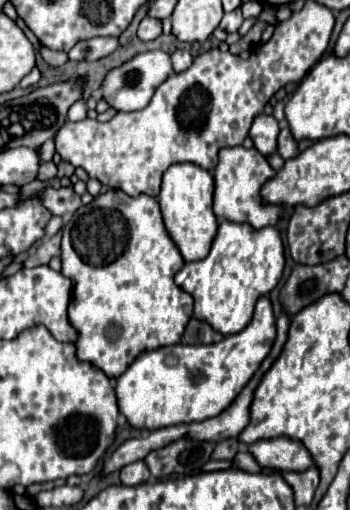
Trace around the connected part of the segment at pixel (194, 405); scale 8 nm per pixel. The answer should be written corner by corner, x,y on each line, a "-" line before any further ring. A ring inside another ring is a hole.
261,296
253,320
239,334
225,336
217,344
175,344
139,354
117,378
115,394
119,412
133,428
167,428
173,424
201,422
219,416
251,380
275,340
275,314
269,298

